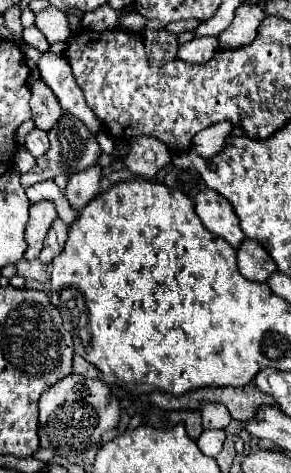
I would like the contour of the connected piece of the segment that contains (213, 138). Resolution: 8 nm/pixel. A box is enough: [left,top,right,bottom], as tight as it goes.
[193,122,233,158]

